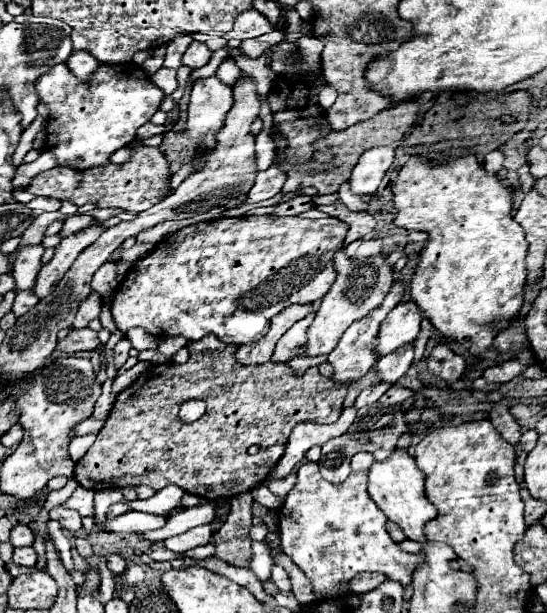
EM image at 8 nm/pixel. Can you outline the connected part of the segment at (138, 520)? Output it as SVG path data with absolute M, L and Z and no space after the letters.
M128 511L120 517L116 517L116 523L104 523L102 531L114 531L114 533L138 533L148 529L160 529L166 525L166 517L162 515L146 515L138 511Z

